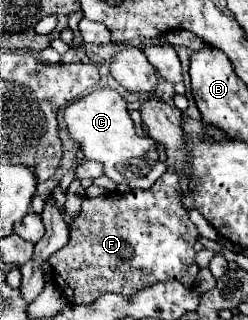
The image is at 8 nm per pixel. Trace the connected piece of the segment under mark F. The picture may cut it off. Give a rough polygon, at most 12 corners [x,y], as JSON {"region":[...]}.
{"region":[[180,177],[84,197],[48,263],[74,303],[194,287]]}

